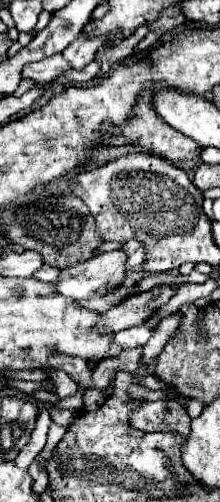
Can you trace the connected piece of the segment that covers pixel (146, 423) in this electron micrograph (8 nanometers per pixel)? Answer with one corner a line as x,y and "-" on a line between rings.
175,400
145,402
131,414
131,426
143,432
175,432
187,438
187,434
191,432
189,424
191,418
185,406

